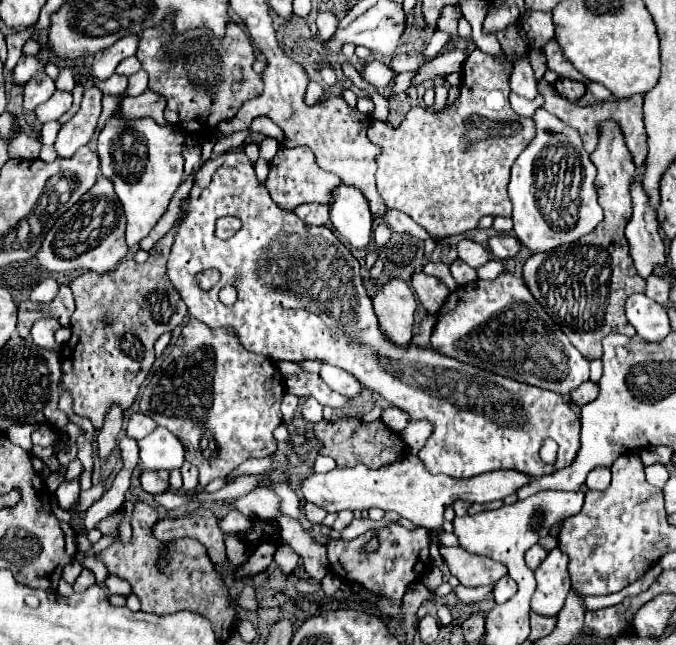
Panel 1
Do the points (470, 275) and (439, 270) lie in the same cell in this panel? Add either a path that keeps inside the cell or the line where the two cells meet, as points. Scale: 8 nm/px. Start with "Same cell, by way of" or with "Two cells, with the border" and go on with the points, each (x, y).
Two cells, with the border (449, 266), (449, 271), (451, 272), (453, 279), (455, 279), (455, 281), (457, 281), (457, 283), (460, 286)

